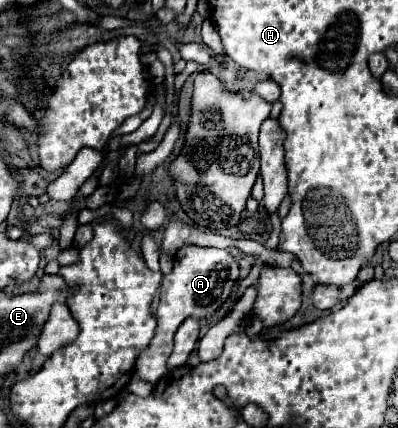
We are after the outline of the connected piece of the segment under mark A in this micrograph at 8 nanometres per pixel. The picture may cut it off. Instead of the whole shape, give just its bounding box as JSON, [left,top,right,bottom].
[134,245,240,383]

